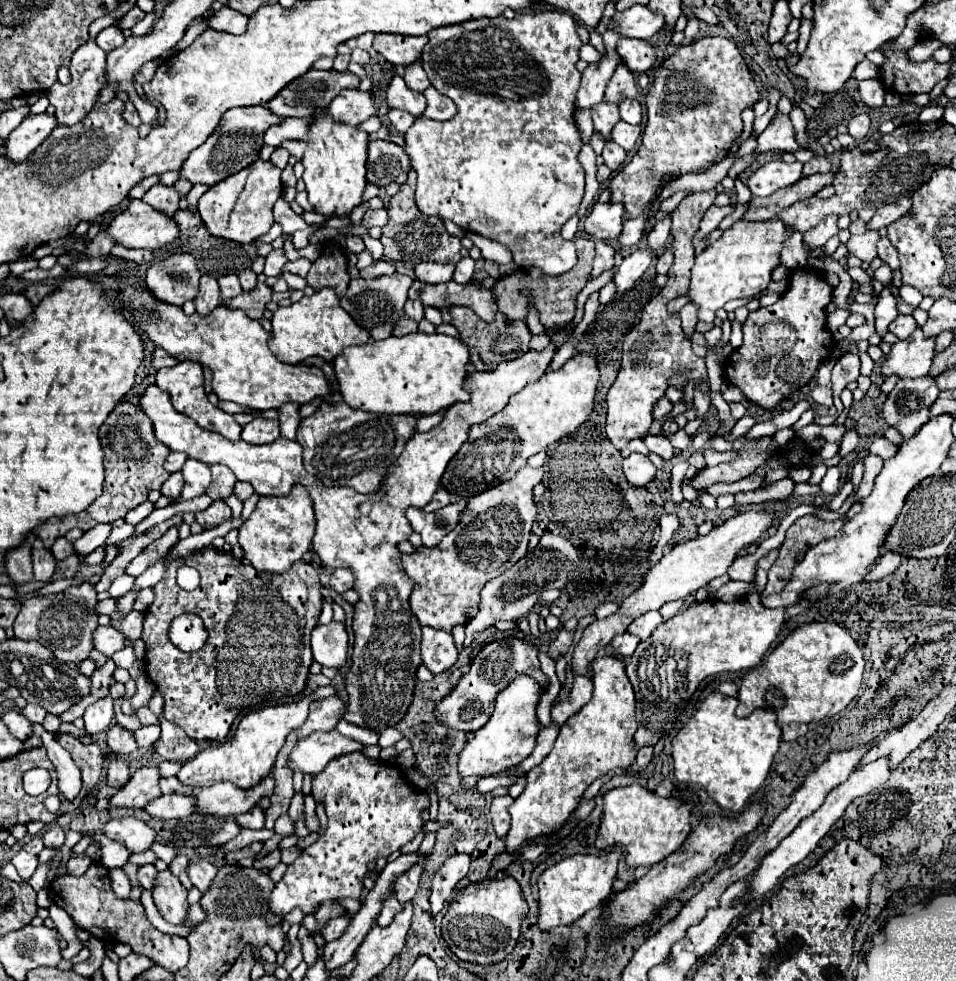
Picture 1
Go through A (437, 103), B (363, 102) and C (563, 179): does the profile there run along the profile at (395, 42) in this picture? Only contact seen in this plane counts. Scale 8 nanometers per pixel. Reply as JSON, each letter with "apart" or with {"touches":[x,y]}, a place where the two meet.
{"A":"apart","B":"apart","C":{"touches":[423,47]}}

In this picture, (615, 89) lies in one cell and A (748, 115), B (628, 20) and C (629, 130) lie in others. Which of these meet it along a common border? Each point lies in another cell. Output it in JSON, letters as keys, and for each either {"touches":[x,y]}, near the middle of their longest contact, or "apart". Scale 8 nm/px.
{"A":"apart","B":"apart","C":"apart"}

